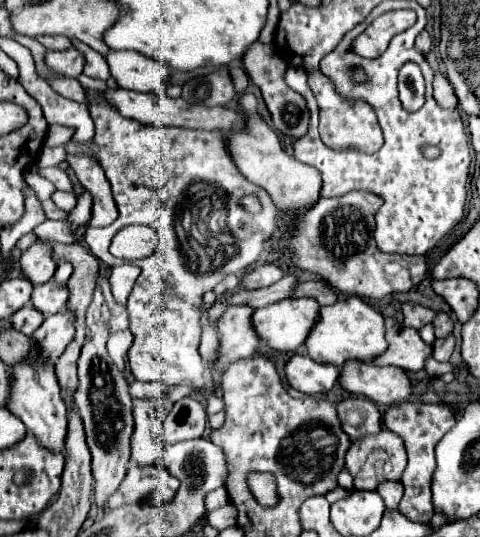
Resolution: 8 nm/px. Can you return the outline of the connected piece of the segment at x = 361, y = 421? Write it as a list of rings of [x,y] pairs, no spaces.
[[[357,397],[343,399],[341,403],[337,403],[337,411],[339,411],[341,427],[347,435],[351,433],[351,427],[355,427],[355,437],[349,435],[351,441],[355,441],[367,433],[381,431],[381,413],[379,413],[377,405],[367,399],[357,399]]]

